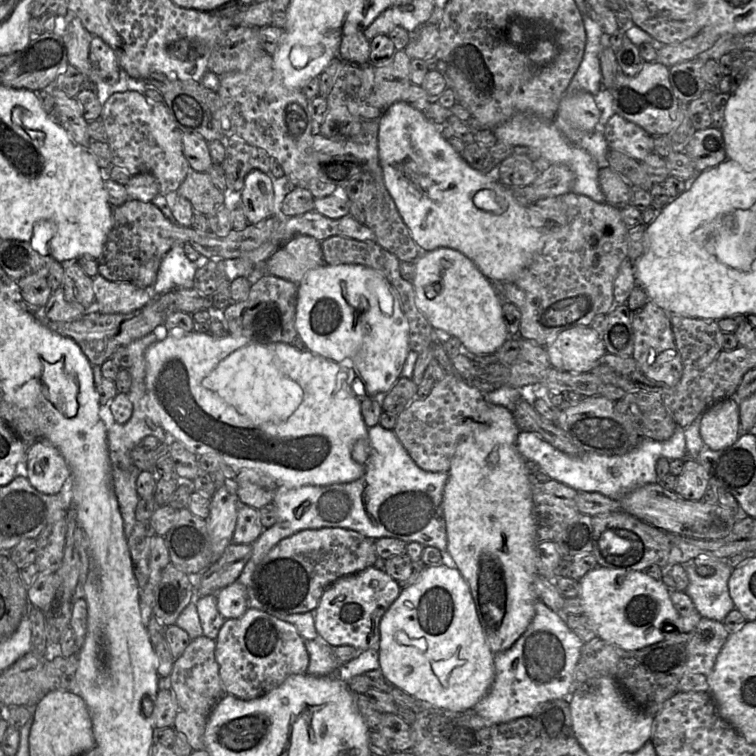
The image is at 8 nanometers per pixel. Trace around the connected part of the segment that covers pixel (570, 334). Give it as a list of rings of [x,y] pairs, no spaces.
[[[590,326],[560,332],[546,351],[551,367],[574,374],[591,372],[606,355],[601,336]]]

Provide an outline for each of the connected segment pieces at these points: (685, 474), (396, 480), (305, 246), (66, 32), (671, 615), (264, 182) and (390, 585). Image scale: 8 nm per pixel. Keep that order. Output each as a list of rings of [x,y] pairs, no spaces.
[[[686,458],[683,471],[677,477],[674,492],[686,500],[702,501],[708,487],[705,469],[696,460]]]
[[[380,424],[368,429],[367,440],[356,442],[351,455],[365,467],[364,475],[353,482],[298,488],[281,485],[277,488],[273,499],[277,521],[263,529],[251,544],[251,557],[237,579],[246,589],[248,608],[264,611],[253,584],[257,565],[278,542],[302,530],[338,527],[354,530],[371,540],[397,538],[406,544],[418,542],[424,547],[434,547],[446,553],[447,533],[442,501],[448,474],[421,469],[394,431]]]
[[[297,235],[283,243],[260,269],[263,274],[298,285],[309,270],[323,263],[321,242],[308,235]]]
[[[68,9],[63,17],[58,17],[55,34],[60,34],[67,48],[68,64],[79,69],[89,78],[91,63],[89,49],[93,35],[85,29],[80,19]]]
[[[597,565],[579,581],[579,598],[584,606],[583,615],[588,619],[597,638],[614,644],[626,651],[640,650],[667,639],[670,635],[664,631],[666,625],[675,627],[680,617],[670,599],[670,590],[661,580],[655,580],[642,571],[609,569]]]
[[[258,169],[251,170],[244,179],[238,196],[249,224],[257,224],[274,214],[274,192],[269,175]]]
[[[375,566],[338,579],[325,590],[314,611],[318,639],[331,647],[352,646],[360,652],[377,649],[380,620],[401,591],[396,580]]]

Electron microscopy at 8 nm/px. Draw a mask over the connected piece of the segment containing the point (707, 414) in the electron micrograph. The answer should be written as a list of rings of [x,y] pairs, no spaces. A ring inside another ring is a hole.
[[[735,398],[717,402],[700,416],[700,435],[706,447],[724,450],[741,436],[739,404]]]

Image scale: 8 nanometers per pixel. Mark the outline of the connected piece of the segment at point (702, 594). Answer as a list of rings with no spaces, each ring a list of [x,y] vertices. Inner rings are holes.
[[[699,555],[694,558],[693,561],[688,561],[682,564],[689,581],[684,592],[691,598],[697,612],[701,615],[701,617],[719,622],[723,622],[727,614],[735,608],[728,588],[728,580],[735,567],[731,567],[727,563],[726,559],[728,558]],[[699,565],[711,566],[714,569],[714,574],[710,577],[699,576],[696,572],[696,566]]]

